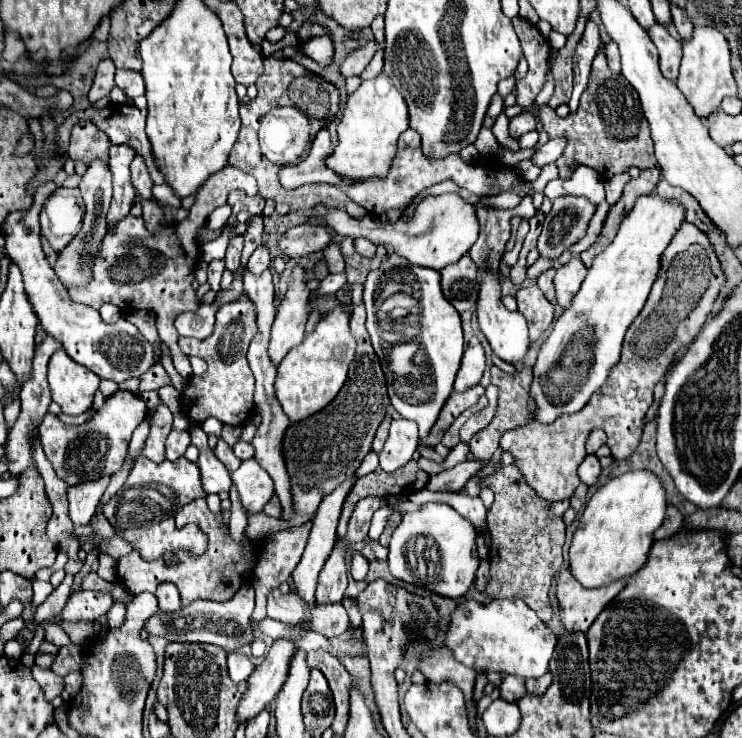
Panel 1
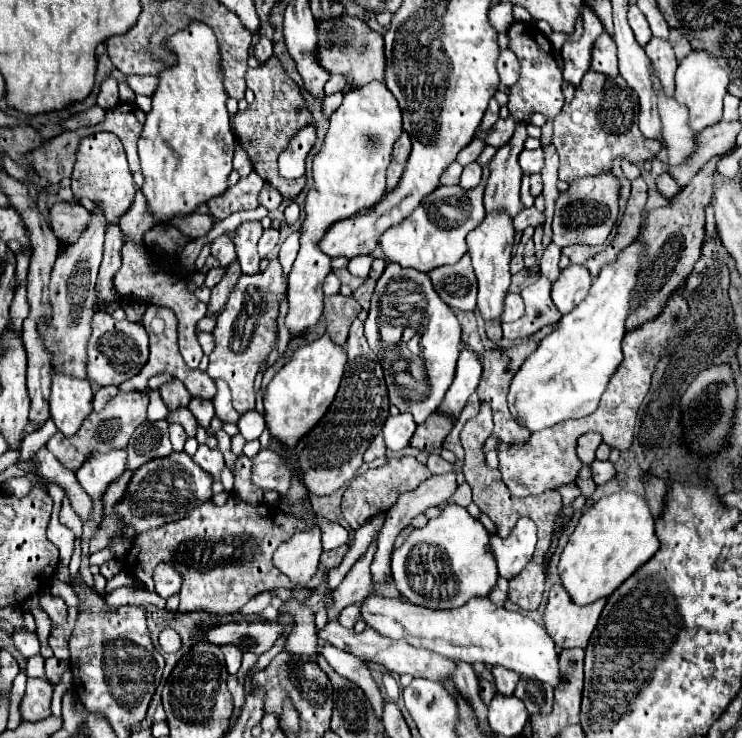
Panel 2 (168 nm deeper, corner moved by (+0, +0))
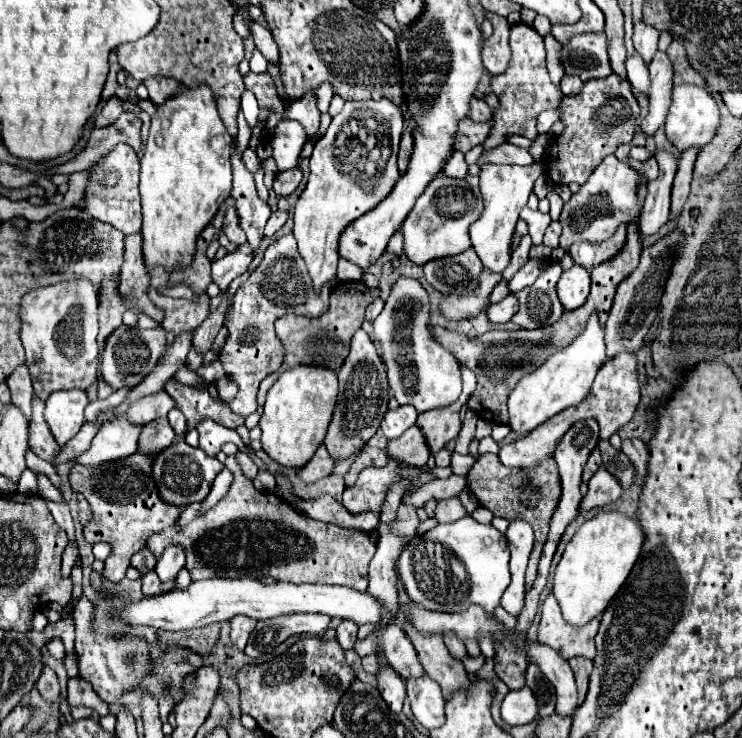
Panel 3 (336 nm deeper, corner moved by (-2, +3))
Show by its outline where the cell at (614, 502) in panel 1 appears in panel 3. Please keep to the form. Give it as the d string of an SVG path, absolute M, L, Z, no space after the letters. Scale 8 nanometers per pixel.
M600 510L578 528L566 544L554 574L554 594L568 624L586 624L592 616L600 616L606 610L608 602L626 582L632 566L636 564L644 540L646 534L638 518L618 510Z

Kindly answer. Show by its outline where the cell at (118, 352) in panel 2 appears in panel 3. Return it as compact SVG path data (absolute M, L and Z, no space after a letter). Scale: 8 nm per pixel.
M122 324L106 338L102 362L100 362L100 378L108 382L114 390L124 386L136 386L154 370L164 350L166 350L166 332L162 328L138 330L138 328L130 328Z

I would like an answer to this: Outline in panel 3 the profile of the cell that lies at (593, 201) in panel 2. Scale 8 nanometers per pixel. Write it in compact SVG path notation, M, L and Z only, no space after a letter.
M608 156L602 160L602 164L592 172L588 182L580 186L576 194L564 204L560 214L562 224L562 236L560 236L560 248L568 250L578 240L588 242L602 242L612 232L616 232L618 224L628 224L636 218L640 206L636 200L636 188L638 188L638 172L630 168L628 164L620 162L616 156Z

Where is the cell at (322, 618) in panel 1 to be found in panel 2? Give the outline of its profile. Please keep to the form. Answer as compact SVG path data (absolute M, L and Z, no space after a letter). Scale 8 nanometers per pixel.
M330 621L318 635L322 639L330 641L334 647L338 647L342 651L350 651L352 655L358 655L358 659L362 659L364 663L380 663L388 671L394 671L398 675L408 673L412 677L424 677L424 679L432 679L432 681L442 681L446 677L452 677L452 673L454 673L454 661L450 661L450 659L446 659L446 657L442 657L442 655L438 655L434 651L410 647L406 641L392 641L388 637L382 637L370 627L364 633L356 633L352 629L344 629L338 621Z

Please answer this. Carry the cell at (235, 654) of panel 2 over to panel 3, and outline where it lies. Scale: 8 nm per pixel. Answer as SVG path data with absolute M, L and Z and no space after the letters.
M234 616L234 618L232 618L230 638L232 638L232 644L234 644L238 650L244 650L246 640L248 640L250 632L254 630L254 626L256 626L256 620L252 620L252 618L248 618L248 616Z

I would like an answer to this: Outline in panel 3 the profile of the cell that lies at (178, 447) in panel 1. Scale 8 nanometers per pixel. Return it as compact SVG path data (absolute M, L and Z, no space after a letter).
M174 408L174 410L170 410L170 412L168 412L168 420L170 420L170 426L174 428L176 436L184 436L184 434L186 434L188 422L186 422L184 414L182 414L178 408Z

